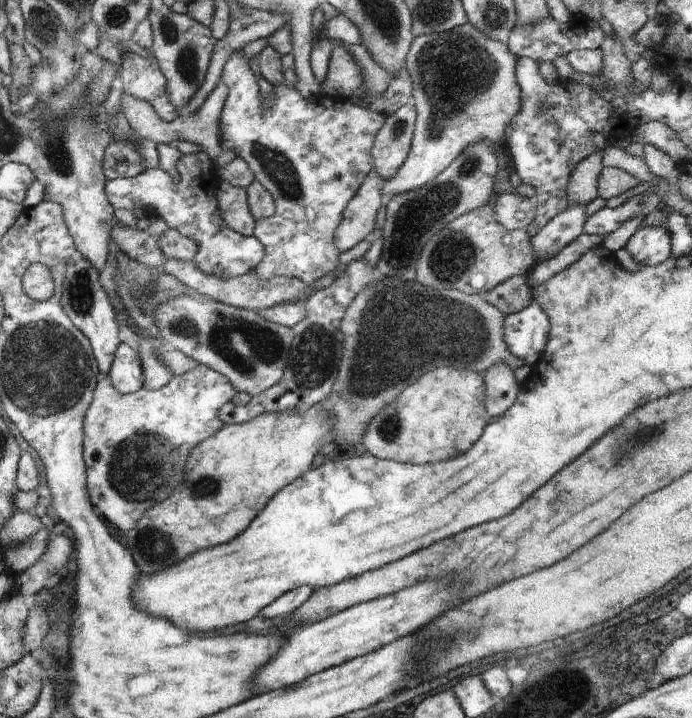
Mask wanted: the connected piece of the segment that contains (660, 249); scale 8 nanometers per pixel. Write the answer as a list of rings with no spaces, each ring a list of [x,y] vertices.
[[[640,226],[630,237],[625,249],[640,266],[656,266],[673,255],[671,234],[665,226]]]

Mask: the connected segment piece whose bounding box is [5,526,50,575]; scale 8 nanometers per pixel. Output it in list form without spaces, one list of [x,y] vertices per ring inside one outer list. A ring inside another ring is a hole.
[[[42,526],[36,534],[29,536],[19,547],[8,547],[5,564],[10,565],[10,570],[14,571],[16,575],[24,572],[40,560],[46,550],[50,538],[48,536],[50,536],[48,530]]]

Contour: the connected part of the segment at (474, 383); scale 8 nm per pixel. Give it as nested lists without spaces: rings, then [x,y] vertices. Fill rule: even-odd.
[[[448,366],[438,368],[422,376],[416,386],[410,386],[410,394],[397,396],[386,405],[369,423],[361,438],[366,452],[386,461],[427,465],[447,461],[465,453],[482,436],[489,416],[485,409],[485,382],[483,373],[473,370],[457,370]]]

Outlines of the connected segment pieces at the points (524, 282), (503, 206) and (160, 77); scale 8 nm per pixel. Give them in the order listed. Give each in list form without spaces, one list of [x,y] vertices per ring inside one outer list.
[[[527,275],[509,278],[492,290],[479,292],[479,295],[498,308],[503,315],[518,312],[533,300],[532,287],[527,278]]]
[[[516,192],[499,194],[494,204],[495,219],[508,230],[526,230],[534,220],[534,201],[523,198]]]
[[[134,52],[122,55],[120,83],[124,95],[148,100],[156,114],[166,122],[173,121],[179,110],[167,91],[166,77],[155,58],[144,58]]]

